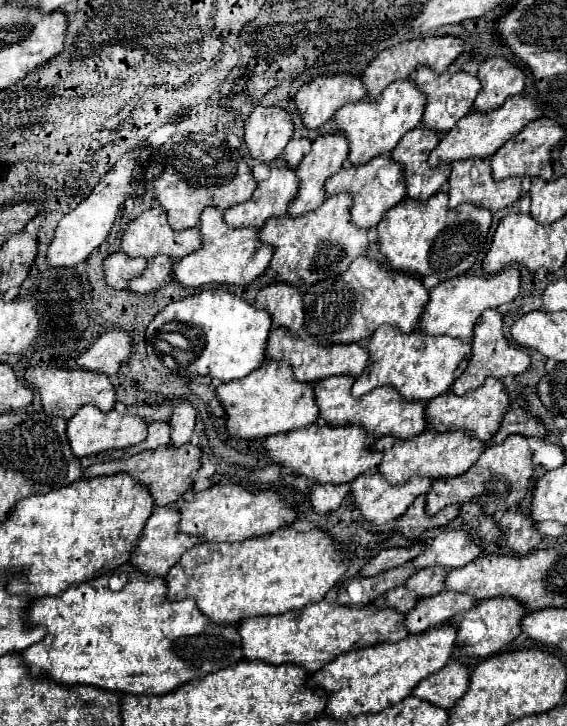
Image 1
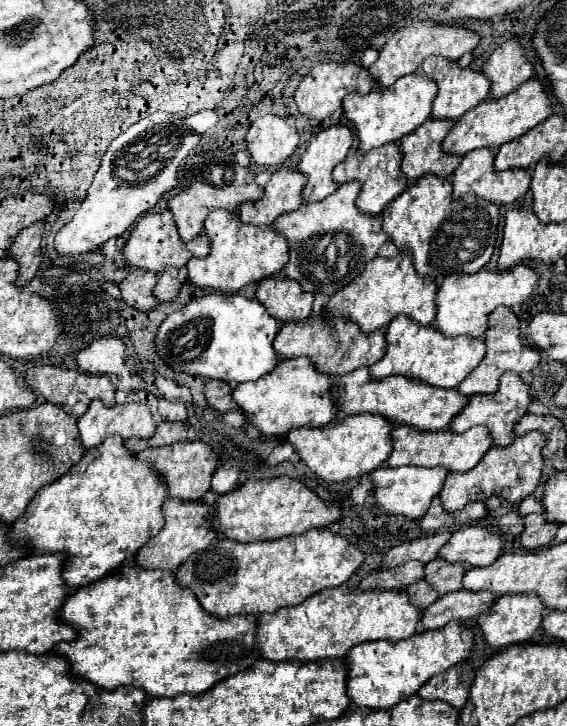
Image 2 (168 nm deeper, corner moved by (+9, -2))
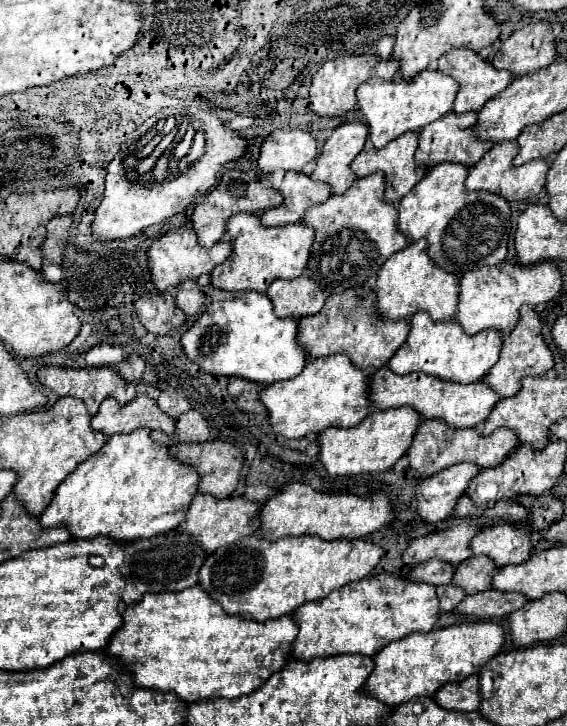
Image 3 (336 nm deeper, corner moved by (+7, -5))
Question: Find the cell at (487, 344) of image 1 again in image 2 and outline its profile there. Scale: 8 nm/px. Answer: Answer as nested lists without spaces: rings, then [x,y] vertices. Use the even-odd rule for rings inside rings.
[[[498,307],[496,311],[492,311],[488,315],[488,329],[486,329],[486,357],[480,361],[480,365],[456,387],[458,393],[462,395],[474,395],[474,393],[494,393],[498,389],[498,379],[500,375],[504,375],[506,371],[512,373],[528,373],[532,371],[538,361],[540,361],[540,353],[530,347],[530,343],[522,343],[520,337],[520,327],[518,327],[518,317],[510,311],[510,307]]]

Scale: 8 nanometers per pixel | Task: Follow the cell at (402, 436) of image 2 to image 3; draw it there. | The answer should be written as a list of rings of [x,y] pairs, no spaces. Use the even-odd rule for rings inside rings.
[[[434,418],[434,420],[424,420],[420,424],[418,434],[414,436],[414,442],[408,450],[408,458],[410,458],[410,466],[418,470],[422,476],[434,476],[440,470],[446,470],[460,462],[476,462],[480,468],[496,468],[518,446],[520,446],[520,440],[514,430],[500,428],[500,430],[494,430],[490,436],[482,436],[474,428],[456,428],[452,432],[452,428],[446,422]]]

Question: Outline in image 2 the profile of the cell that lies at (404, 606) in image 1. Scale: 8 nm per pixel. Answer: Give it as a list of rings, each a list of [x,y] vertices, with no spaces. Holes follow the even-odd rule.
[[[426,581],[408,585],[408,587],[404,587],[404,591],[410,597],[410,603],[418,609],[426,609],[428,605],[432,605],[438,599],[438,593]]]

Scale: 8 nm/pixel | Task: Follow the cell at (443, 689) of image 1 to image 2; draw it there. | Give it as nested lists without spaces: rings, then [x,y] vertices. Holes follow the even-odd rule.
[[[458,663],[450,667],[448,671],[434,675],[430,681],[426,681],[418,695],[426,701],[446,701],[454,709],[462,709],[468,699],[470,683],[474,681],[474,669],[468,663]]]

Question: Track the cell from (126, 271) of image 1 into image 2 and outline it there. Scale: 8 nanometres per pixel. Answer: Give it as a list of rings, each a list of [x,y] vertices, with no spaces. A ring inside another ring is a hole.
[[[130,267],[128,277],[118,283],[122,299],[136,309],[150,309],[158,305],[158,301],[152,297],[152,287],[156,279],[158,277],[152,271],[146,271],[142,267]]]

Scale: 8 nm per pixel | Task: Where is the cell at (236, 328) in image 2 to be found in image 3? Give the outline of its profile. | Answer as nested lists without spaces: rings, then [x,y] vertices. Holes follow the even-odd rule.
[[[244,292],[242,298],[232,298],[224,302],[212,302],[200,320],[182,336],[182,346],[186,356],[210,374],[218,376],[240,376],[260,384],[272,384],[278,380],[288,380],[304,370],[308,348],[298,342],[298,320],[278,318],[272,310],[272,302],[266,294]]]

